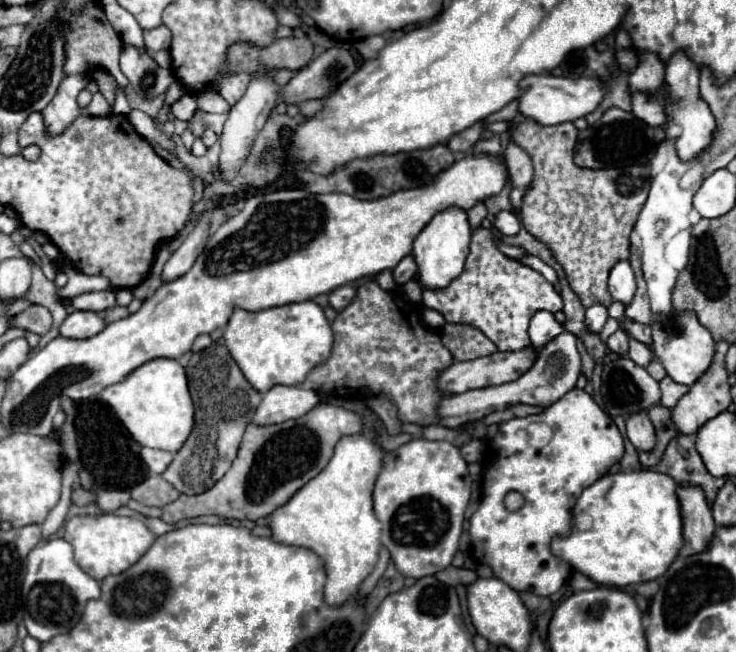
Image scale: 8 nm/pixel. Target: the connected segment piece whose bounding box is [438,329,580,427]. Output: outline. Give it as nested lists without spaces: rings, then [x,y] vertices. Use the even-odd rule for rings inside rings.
[[[564,329],[560,335],[556,335],[552,341],[548,341],[548,345],[544,345],[540,349],[540,355],[538,355],[534,367],[528,369],[520,379],[498,385],[498,387],[484,387],[484,389],[466,391],[462,395],[446,397],[438,407],[440,425],[458,427],[458,425],[464,425],[468,421],[482,419],[496,409],[508,409],[510,405],[516,405],[518,401],[528,403],[528,405],[548,407],[550,403],[564,397],[566,391],[576,387],[578,375],[580,375],[580,353],[576,349],[576,337]],[[550,361],[552,361],[552,375],[550,375]]]

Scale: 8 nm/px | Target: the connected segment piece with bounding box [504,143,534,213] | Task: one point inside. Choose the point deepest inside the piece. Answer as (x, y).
(518, 163)

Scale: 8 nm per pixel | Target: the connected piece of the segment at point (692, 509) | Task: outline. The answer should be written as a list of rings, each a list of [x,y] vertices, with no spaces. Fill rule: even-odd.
[[[678,483],[678,501],[682,513],[682,539],[684,539],[684,545],[680,549],[682,557],[702,551],[706,547],[706,541],[712,539],[716,525],[702,487]]]

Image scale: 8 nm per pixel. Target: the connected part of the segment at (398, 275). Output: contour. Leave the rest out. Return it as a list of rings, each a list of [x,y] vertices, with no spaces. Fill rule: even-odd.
[[[408,255],[408,257],[404,257],[404,259],[394,267],[394,279],[402,285],[402,283],[410,281],[410,279],[416,275],[416,271],[418,271],[416,261],[412,259],[412,255]]]

